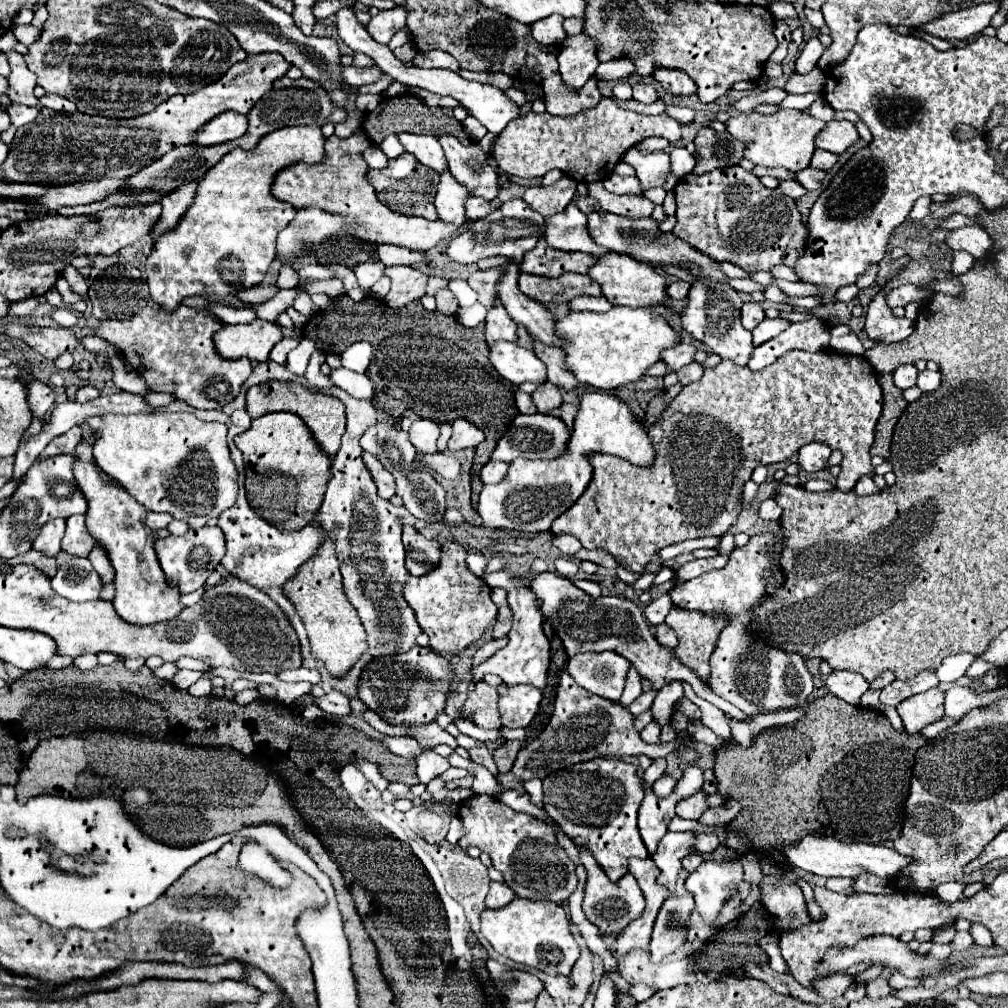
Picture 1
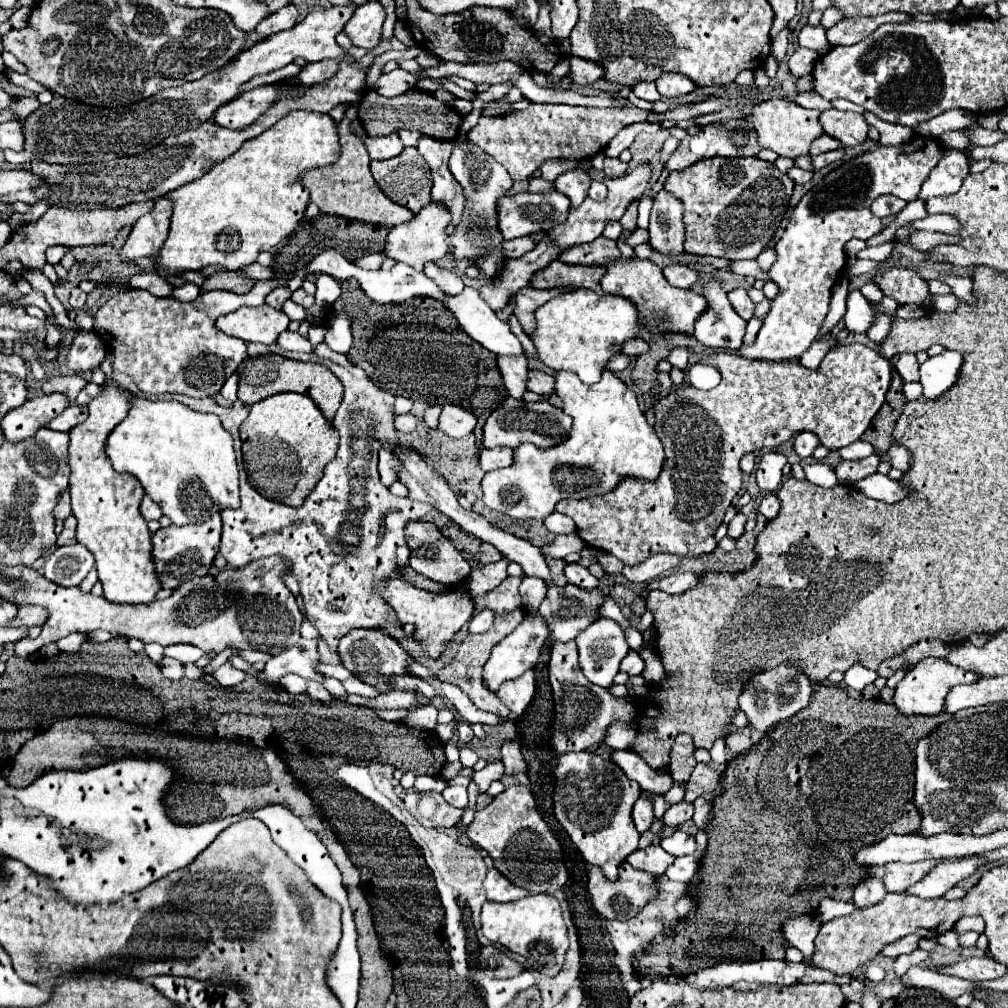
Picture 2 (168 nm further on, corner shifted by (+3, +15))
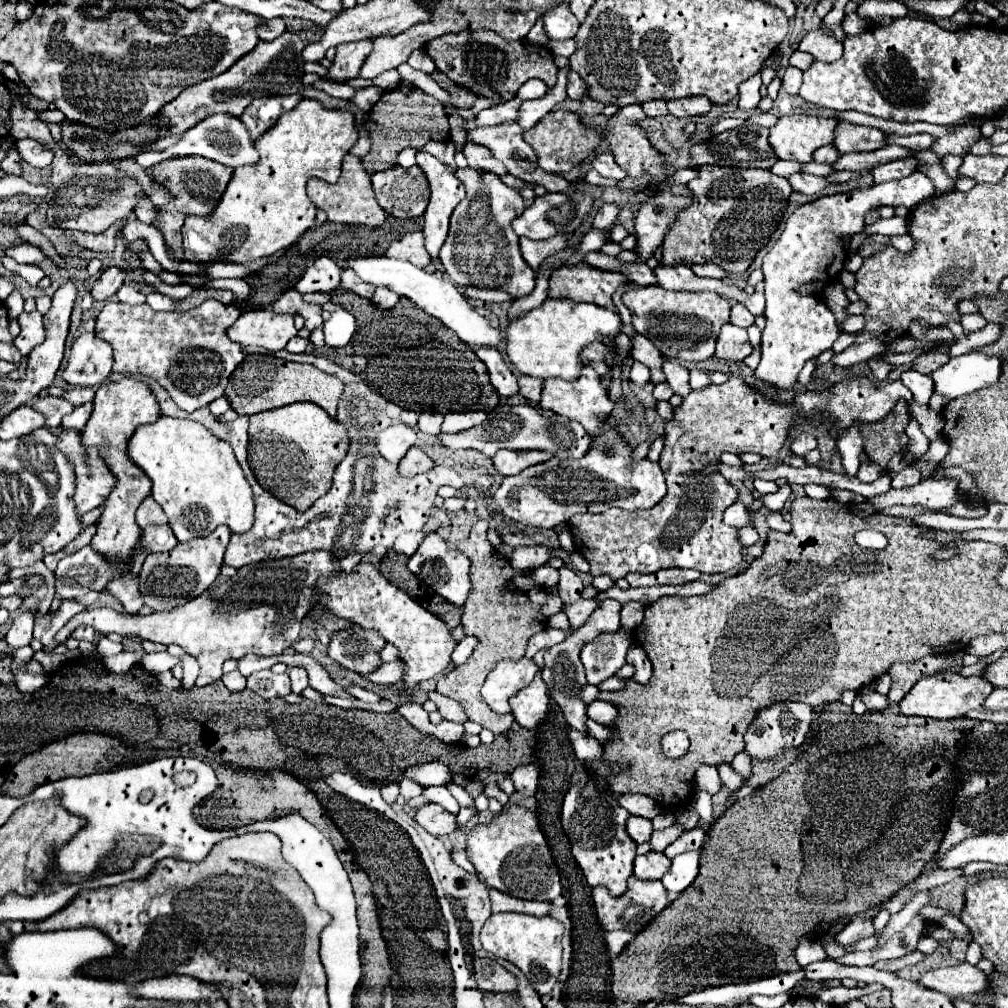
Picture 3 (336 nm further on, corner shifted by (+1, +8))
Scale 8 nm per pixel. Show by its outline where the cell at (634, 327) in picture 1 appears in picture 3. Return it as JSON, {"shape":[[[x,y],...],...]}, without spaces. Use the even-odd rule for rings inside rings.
{"shape":[[[547,298],[539,308],[533,308],[525,314],[521,314],[519,318],[509,320],[507,324],[507,344],[505,344],[505,352],[507,352],[507,360],[525,376],[535,376],[541,380],[547,378],[563,378],[563,380],[577,380],[579,378],[579,370],[581,370],[581,360],[579,360],[579,352],[585,344],[595,342],[595,340],[603,340],[605,336],[615,338],[617,332],[621,330],[621,318],[607,308],[599,308],[597,304],[587,304],[587,302],[573,302],[567,298]]]}

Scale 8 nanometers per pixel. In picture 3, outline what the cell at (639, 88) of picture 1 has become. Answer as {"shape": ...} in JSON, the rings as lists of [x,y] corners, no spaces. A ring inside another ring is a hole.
{"shape":[[[651,100],[647,104],[643,104],[643,112],[647,118],[659,118],[667,114],[667,106],[663,100]]]}

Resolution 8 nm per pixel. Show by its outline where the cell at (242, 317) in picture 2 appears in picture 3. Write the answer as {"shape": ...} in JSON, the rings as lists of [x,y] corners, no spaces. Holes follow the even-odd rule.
{"shape":[[[259,308],[243,312],[227,330],[227,336],[241,346],[263,346],[277,352],[297,336],[297,328],[291,314],[275,314],[271,308]]]}

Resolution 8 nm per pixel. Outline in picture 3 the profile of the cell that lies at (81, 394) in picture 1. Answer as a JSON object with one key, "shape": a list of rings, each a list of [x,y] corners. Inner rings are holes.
{"shape":[[[45,396],[45,398],[39,398],[33,404],[33,410],[41,412],[45,416],[45,426],[53,430],[53,428],[59,428],[61,418],[73,410],[73,404],[67,402],[67,400],[63,400],[63,398]]]}

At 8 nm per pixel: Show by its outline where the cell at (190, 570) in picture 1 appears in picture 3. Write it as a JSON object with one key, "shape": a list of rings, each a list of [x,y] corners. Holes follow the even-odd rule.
{"shape":[[[219,526],[207,538],[195,538],[191,542],[177,544],[177,548],[161,554],[149,554],[141,568],[139,590],[143,592],[143,602],[151,612],[169,612],[207,590],[219,576],[223,566],[223,554],[229,544],[229,528]]]}

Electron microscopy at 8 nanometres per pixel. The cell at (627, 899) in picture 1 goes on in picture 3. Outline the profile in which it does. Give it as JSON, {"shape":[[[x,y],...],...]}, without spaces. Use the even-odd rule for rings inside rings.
{"shape":[[[635,876],[629,878],[629,890],[619,898],[613,898],[607,892],[607,888],[597,886],[593,890],[593,902],[595,902],[597,918],[605,930],[629,930],[629,932],[641,930],[647,924],[651,924],[655,920],[655,916],[669,904],[667,890],[659,880],[647,880],[645,882],[645,880],[639,880]]]}

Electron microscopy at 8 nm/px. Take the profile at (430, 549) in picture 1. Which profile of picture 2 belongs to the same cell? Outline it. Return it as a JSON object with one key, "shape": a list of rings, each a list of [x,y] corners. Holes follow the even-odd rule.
{"shape":[[[409,521],[405,525],[405,539],[407,539],[407,547],[411,549],[409,567],[415,569],[417,573],[421,573],[437,583],[443,583],[443,585],[457,585],[471,573],[471,567],[469,567],[467,559],[463,559],[461,551],[449,539],[445,539],[433,523]]]}

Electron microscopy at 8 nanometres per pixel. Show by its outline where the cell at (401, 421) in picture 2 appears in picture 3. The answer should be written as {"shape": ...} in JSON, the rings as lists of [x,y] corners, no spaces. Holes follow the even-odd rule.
{"shape":[[[405,424],[389,426],[377,436],[375,444],[385,460],[399,464],[401,458],[407,454],[407,450],[415,444],[415,430]]]}

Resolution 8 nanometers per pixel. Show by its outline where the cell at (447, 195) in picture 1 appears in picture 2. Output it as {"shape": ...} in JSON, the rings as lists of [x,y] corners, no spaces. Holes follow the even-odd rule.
{"shape":[[[431,201],[427,207],[423,207],[413,217],[411,223],[397,225],[389,231],[387,243],[385,243],[385,255],[395,259],[395,261],[403,261],[403,263],[411,265],[415,271],[423,271],[423,265],[427,261],[439,261],[449,253],[447,231],[445,231],[449,221],[451,221],[449,211],[443,205],[437,205],[437,201]]]}

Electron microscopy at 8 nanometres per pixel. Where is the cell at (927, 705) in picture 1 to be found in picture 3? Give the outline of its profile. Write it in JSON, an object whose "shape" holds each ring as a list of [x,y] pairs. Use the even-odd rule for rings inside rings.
{"shape":[[[933,674],[929,678],[919,680],[911,692],[899,702],[901,714],[907,716],[925,716],[925,718],[935,718],[935,720],[951,720],[951,718],[961,718],[969,710],[981,708],[983,700],[991,694],[993,686],[981,678],[981,676],[971,676],[965,678],[961,674]]]}

